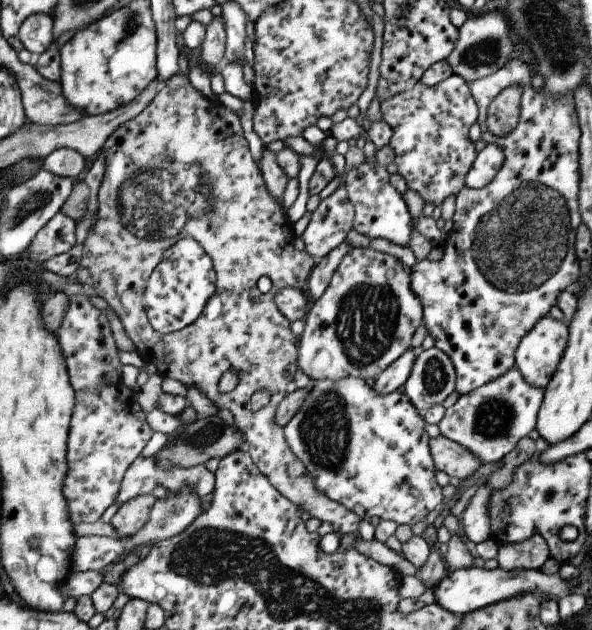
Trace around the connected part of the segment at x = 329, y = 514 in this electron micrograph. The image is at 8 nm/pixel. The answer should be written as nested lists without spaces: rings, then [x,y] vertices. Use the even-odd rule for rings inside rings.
[[[179,71],[162,84],[154,100],[136,118],[114,130],[100,154],[105,157],[105,173],[97,195],[96,224],[87,233],[81,256],[81,266],[88,268],[89,285],[94,288],[96,296],[103,298],[116,312],[135,344],[136,352],[146,363],[154,364],[161,377],[174,378],[186,387],[194,386],[218,409],[226,408],[232,412],[235,426],[244,432],[248,441],[252,462],[284,498],[300,506],[302,512],[306,510],[312,517],[330,522],[333,530],[342,535],[359,532],[360,517],[316,490],[314,478],[290,450],[284,427],[275,420],[278,404],[287,395],[286,386],[294,380],[298,370],[298,336],[290,330],[291,321],[278,310],[274,296],[286,287],[305,289],[317,262],[310,253],[294,247],[297,236],[293,225],[282,203],[266,188],[259,164],[244,138],[238,115],[220,101],[204,96],[192,86],[188,76]],[[181,238],[196,239],[212,259],[216,273],[215,291],[192,324],[176,332],[160,334],[152,328],[146,316],[142,297],[147,280],[160,264],[164,252],[175,239]],[[262,276],[272,281],[270,291],[265,294],[256,286]],[[232,369],[239,382],[234,390],[222,393],[218,390],[218,382],[225,372]],[[263,389],[271,394],[271,401],[253,412],[250,398]]]

